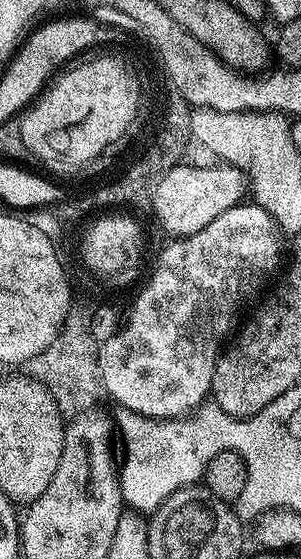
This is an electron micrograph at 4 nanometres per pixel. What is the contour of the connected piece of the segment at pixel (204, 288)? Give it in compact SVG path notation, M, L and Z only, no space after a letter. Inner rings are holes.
M255 203L246 204L234 205L224 215L212 219L204 231L198 231L197 237L166 250L150 289L137 296L129 328L106 345L99 361L102 388L105 396L115 401L115 406L145 417L177 419L193 413L210 397L212 377L227 344L226 336L238 321L238 309L256 300L284 265L284 233L268 211Z

